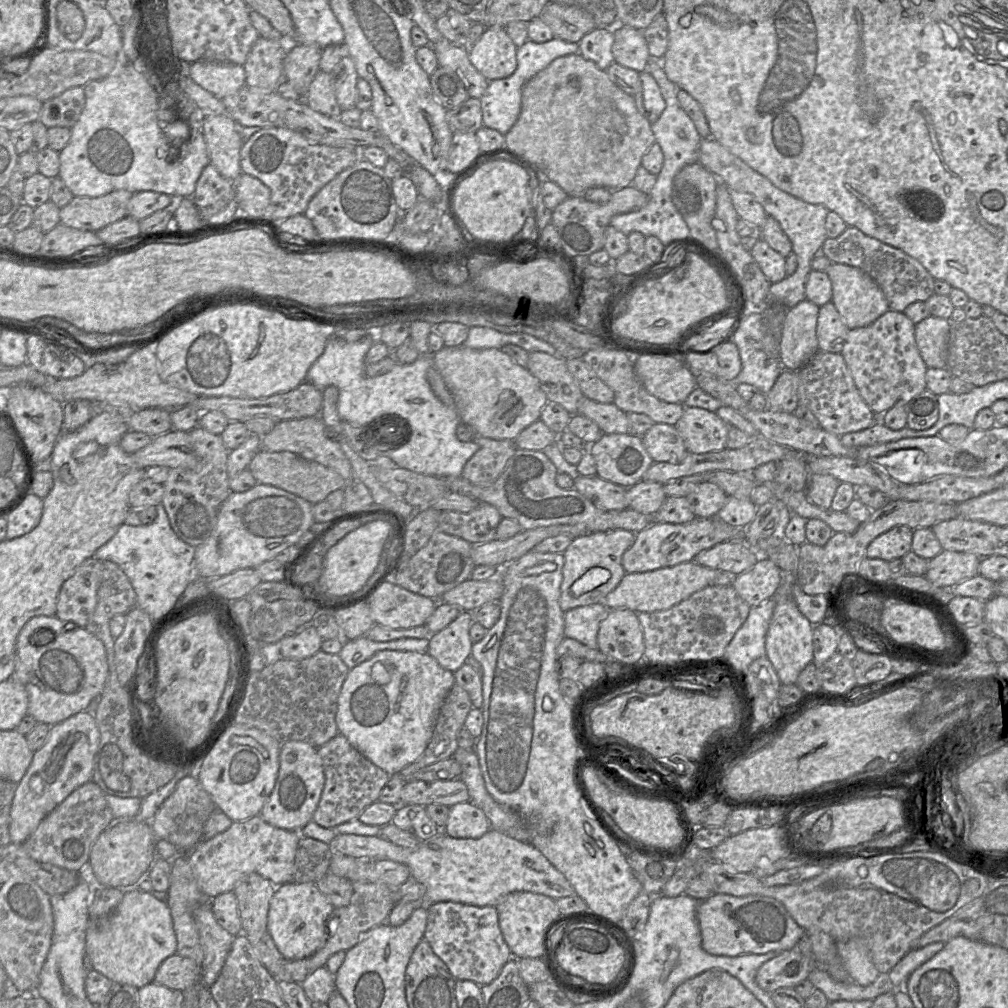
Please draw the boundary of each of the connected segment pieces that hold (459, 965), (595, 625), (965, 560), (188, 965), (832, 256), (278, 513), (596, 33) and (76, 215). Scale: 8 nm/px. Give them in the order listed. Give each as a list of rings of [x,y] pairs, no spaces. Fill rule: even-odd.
[[[453,901],[428,905],[424,939],[447,965],[456,980],[469,980],[483,986],[497,978],[504,964],[512,957],[499,927],[494,906],[474,906]]]
[[[594,603],[569,609],[564,614],[564,634],[589,648],[598,648],[597,634],[608,608],[603,603]]]
[[[942,550],[929,560],[928,570],[924,576],[935,586],[949,589],[978,575],[981,559],[973,553]]]
[[[177,953],[167,957],[156,970],[154,982],[174,991],[183,991],[201,982],[201,966]]]
[[[847,226],[836,238],[827,237],[821,252],[833,263],[857,267],[880,287],[893,311],[903,312],[914,302],[925,302],[934,294],[934,278],[915,258],[902,250],[867,236],[856,227]]]
[[[256,484],[245,492],[231,492],[218,510],[210,536],[195,547],[195,573],[211,579],[239,569],[256,568],[295,544],[313,525],[311,504],[281,488]]]
[[[595,28],[584,35],[578,45],[579,53],[601,70],[606,70],[614,62],[613,30],[610,28]]]
[[[115,190],[99,197],[74,196],[60,209],[60,223],[82,231],[96,232],[127,214],[133,193]]]

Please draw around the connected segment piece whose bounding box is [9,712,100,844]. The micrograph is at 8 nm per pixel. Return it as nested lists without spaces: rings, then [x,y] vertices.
[[[79,712],[50,727],[45,743],[34,752],[32,761],[24,776],[17,783],[10,808],[9,835],[11,843],[23,844],[39,823],[75,789],[92,781],[94,756],[99,744],[100,732],[96,725],[96,719],[88,713]]]

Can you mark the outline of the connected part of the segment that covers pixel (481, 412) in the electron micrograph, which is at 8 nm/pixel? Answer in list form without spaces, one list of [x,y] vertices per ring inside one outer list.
[[[463,344],[455,347],[444,346],[434,354],[434,366],[453,395],[462,423],[470,426],[476,436],[515,440],[523,429],[540,419],[541,411],[548,402],[537,378],[498,348],[473,349],[464,347]]]

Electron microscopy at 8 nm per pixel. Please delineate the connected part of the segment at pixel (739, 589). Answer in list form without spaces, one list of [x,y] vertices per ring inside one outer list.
[[[760,556],[749,570],[733,577],[731,586],[752,607],[772,598],[782,580],[780,568],[768,557]]]

